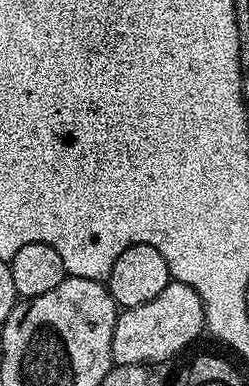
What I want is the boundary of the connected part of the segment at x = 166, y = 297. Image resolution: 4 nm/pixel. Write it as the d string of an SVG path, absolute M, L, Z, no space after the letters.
M171 280L148 304L125 308L119 313L112 332L112 356L119 366L146 366L150 362L166 362L185 346L190 346L203 333L206 313L200 296L188 284Z

